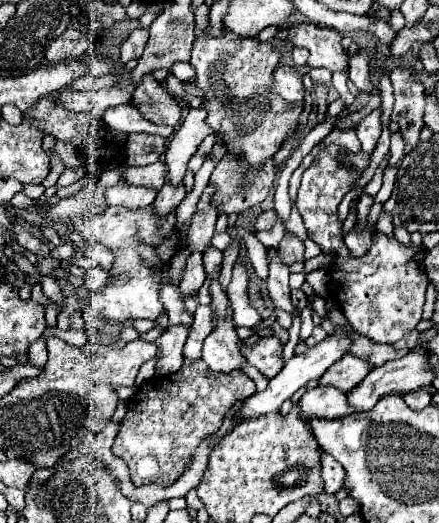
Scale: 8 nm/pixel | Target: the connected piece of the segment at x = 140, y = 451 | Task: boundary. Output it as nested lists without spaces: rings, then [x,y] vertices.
[[[202,359],[185,361],[180,371],[138,387],[132,403],[128,401],[128,413],[120,423],[112,453],[128,463],[130,481],[136,487],[148,483],[168,487],[190,465],[196,447],[220,429],[230,407],[254,391],[254,381],[242,371],[212,373]]]

